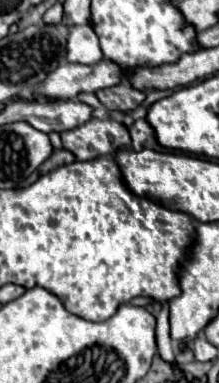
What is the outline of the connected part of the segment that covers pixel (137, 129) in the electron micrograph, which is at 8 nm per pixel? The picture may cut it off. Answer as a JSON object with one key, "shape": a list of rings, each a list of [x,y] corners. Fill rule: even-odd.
{"shape":[[[137,120],[137,122],[133,122],[133,126],[129,128],[129,134],[131,134],[131,140],[133,140],[131,148],[133,148],[135,152],[139,152],[139,150],[145,148],[147,140],[153,136],[153,130],[151,130],[151,126],[149,126],[145,120]]]}

